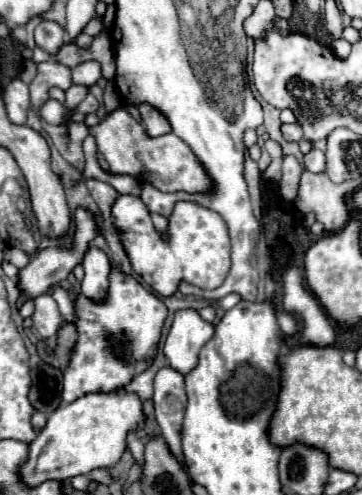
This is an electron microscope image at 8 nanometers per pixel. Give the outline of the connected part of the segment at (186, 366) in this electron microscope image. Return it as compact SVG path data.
M197 310L177 312L163 348L167 364L183 376L189 374L199 362L199 350L213 332L213 324L205 322Z

